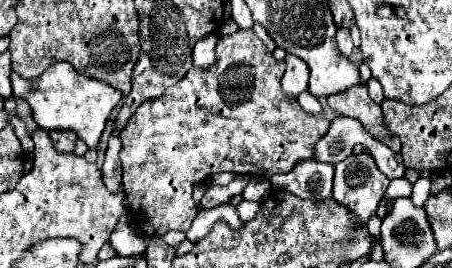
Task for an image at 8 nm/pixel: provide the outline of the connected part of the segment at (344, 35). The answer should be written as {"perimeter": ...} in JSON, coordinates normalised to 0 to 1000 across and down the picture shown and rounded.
{"perimeter":[[[748,108],[743,123],[743,160],[748,160],[748,183],[761,213],[774,213],[783,168],[779,168],[779,146],[774,146],[774,116],[770,108]]]}

